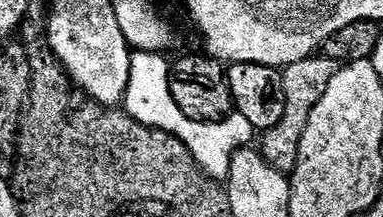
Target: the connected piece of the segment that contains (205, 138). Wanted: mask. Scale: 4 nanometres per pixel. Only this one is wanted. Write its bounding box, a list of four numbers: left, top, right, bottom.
[123,51,253,181]

